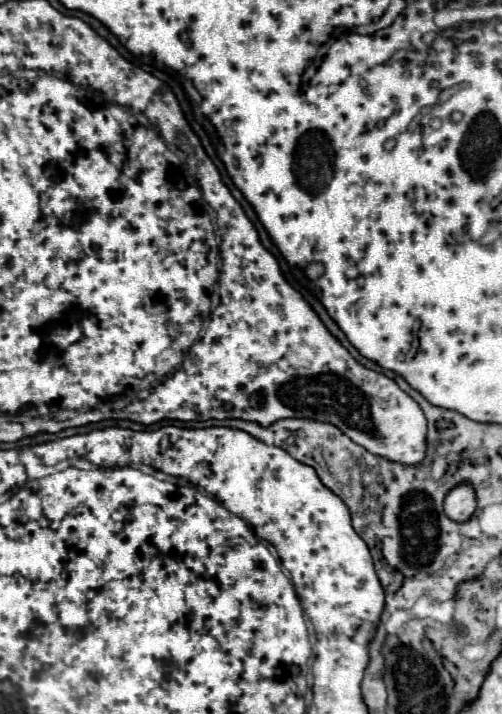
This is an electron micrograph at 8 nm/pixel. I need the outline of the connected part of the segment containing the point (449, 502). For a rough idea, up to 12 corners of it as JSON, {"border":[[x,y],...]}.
{"border":[[458,484],[444,500],[444,512],[456,522],[476,510],[472,484]]}

